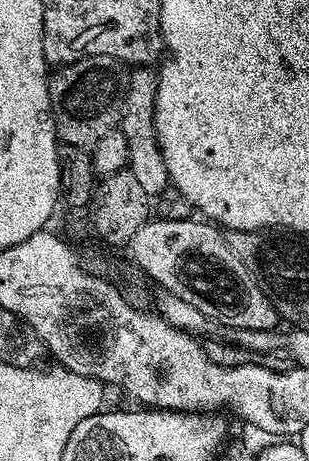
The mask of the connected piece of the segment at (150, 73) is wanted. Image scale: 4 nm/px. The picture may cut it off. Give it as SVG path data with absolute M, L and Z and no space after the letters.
M138 66L128 78L128 91L122 94L122 113L118 129L126 136L129 144L129 160L126 169L138 179L138 184L150 196L160 196L170 186L166 162L156 143L154 112L156 111L156 93L160 83L157 71L152 66Z

